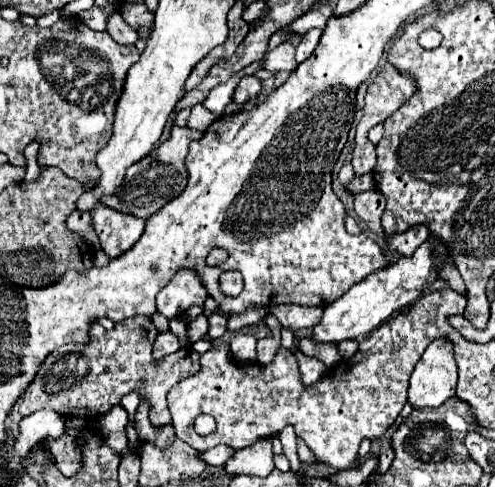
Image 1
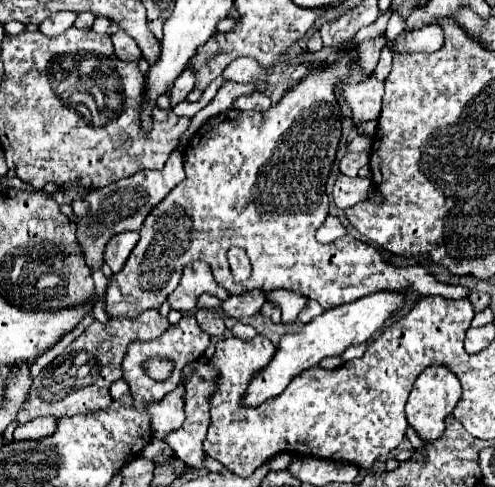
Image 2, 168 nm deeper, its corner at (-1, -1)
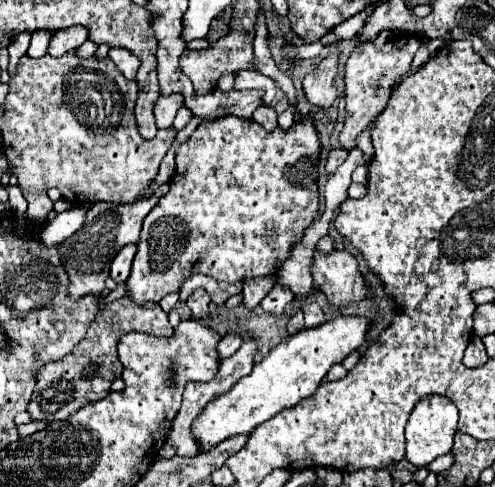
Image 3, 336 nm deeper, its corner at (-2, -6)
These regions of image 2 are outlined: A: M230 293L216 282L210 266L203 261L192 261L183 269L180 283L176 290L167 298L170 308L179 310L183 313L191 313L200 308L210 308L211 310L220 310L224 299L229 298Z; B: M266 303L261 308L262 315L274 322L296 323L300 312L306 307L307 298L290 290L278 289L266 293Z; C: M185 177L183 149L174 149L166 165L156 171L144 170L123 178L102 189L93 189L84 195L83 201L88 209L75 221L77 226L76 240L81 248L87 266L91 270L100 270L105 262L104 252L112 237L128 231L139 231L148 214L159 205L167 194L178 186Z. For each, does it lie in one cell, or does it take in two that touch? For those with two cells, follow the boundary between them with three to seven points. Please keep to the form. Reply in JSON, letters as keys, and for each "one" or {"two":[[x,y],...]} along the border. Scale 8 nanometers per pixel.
{"A":{"two":[[222,300],[205,291],[195,302],[197,308]]},"B":{"two":[[267,301],[274,301],[279,306],[281,320]]},"C":"one"}

